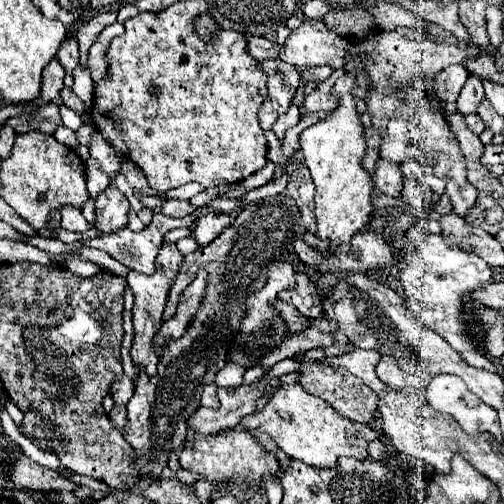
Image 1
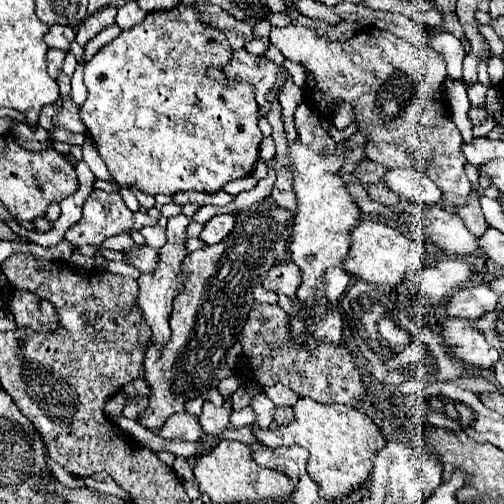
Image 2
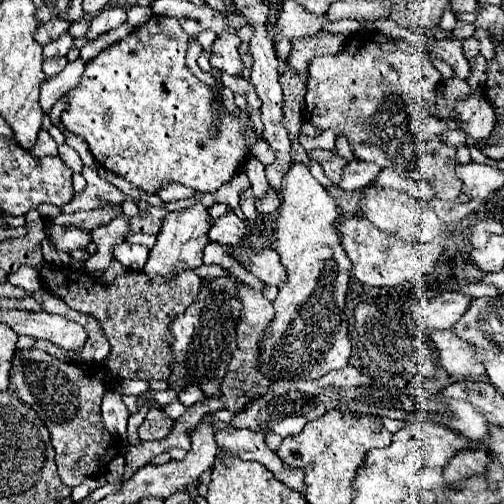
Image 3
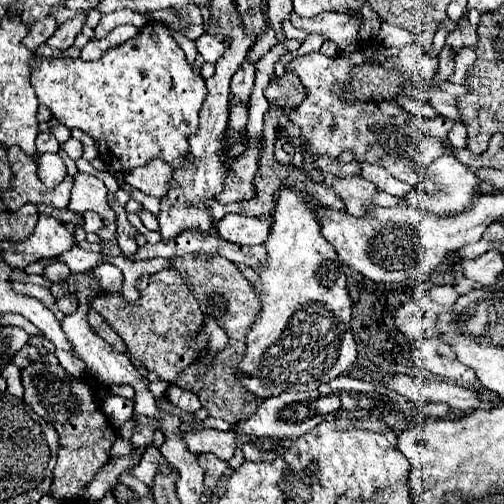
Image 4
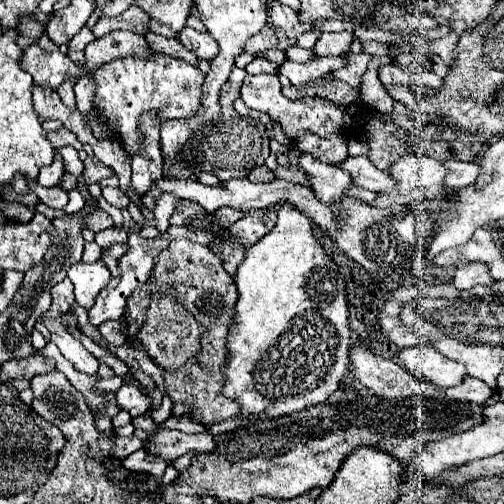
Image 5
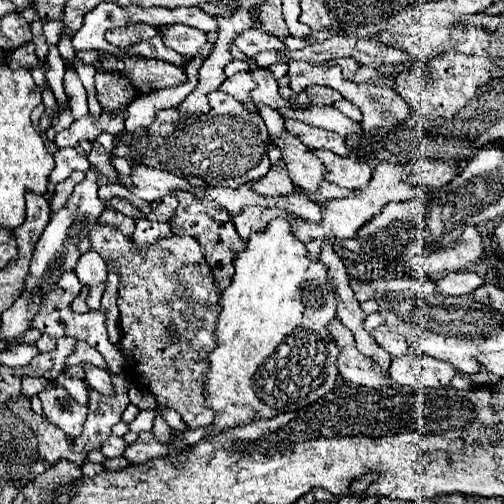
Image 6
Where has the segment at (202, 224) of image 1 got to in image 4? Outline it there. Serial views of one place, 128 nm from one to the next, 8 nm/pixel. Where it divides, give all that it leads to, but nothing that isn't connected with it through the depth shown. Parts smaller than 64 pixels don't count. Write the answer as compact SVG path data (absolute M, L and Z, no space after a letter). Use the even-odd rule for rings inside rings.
M228 214L216 224L218 234L236 244L262 244L268 238L270 226L270 218L246 218L240 214Z

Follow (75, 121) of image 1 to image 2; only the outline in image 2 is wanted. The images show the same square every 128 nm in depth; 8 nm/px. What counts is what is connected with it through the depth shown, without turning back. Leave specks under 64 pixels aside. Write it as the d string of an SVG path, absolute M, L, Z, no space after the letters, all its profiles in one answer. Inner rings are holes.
M56 104L45 106L40 112L37 125L44 128L45 130L51 129L52 116L60 112L60 110L62 110L62 108L58 107Z

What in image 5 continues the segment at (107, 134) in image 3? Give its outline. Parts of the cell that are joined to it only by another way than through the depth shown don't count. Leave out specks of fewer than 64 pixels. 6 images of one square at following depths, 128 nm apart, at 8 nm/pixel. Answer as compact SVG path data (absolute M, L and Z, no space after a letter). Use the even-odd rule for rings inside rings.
M32 44L24 50L20 68L32 74L34 82L40 86L48 86L56 90L68 76L82 78L84 68L78 68L68 56L62 52L44 52L38 44ZM154 54L150 60L140 60L136 56L112 60L100 70L96 70L96 98L94 110L106 120L110 136L120 138L130 154L138 154L142 136L138 132L138 118L142 112L158 110L162 120L166 118L188 118L200 106L200 88L204 74L180 60L164 54Z

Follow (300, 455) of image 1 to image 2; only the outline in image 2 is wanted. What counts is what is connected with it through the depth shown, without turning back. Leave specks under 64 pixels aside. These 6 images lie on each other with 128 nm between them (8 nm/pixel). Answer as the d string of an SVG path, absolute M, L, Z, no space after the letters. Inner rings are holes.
M300 398L294 406L294 412L296 412L296 422L292 426L280 426L276 430L260 430L260 428L254 428L254 436L264 442L266 446L270 448L288 448L292 444L298 444L298 446L304 446L308 452L310 452L310 460L308 460L308 474L312 480L316 480L318 488L320 488L320 496L324 500L342 500L346 498L350 492L362 488L368 478L370 478L370 470L372 470L372 456L378 452L378 448L382 448L386 444L380 428L366 416L362 414L360 410L356 408L348 408L344 404L318 404L310 398Z

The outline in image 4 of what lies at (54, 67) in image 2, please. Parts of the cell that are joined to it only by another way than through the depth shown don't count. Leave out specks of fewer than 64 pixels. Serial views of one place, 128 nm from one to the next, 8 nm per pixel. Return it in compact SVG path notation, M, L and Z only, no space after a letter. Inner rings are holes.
M86 12L76 14L72 20L60 24L60 28L56 28L54 36L50 36L50 38L46 40L46 44L48 44L50 48L54 48L54 50L68 50L68 48L74 44L76 34L82 30L84 22L86 22Z

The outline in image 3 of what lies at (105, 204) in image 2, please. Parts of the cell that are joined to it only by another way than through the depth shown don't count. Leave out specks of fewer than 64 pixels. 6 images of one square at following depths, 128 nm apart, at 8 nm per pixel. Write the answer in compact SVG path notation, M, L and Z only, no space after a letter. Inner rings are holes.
M46 220L44 224L46 238L52 240L52 246L62 252L72 252L72 250L82 250L86 244L90 244L90 234L80 230L80 228L66 228L66 226L56 226Z

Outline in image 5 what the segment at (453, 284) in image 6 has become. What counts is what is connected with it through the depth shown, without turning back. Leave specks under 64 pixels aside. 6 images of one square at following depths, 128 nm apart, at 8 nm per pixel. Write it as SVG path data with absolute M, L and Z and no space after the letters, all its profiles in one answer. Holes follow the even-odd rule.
M472 262L472 264L458 266L450 282L452 282L458 290L468 290L468 288L478 286L478 284L488 286L488 284L492 284L494 280L490 278L488 266L486 266L486 264L480 264L480 262L474 264L474 262Z

